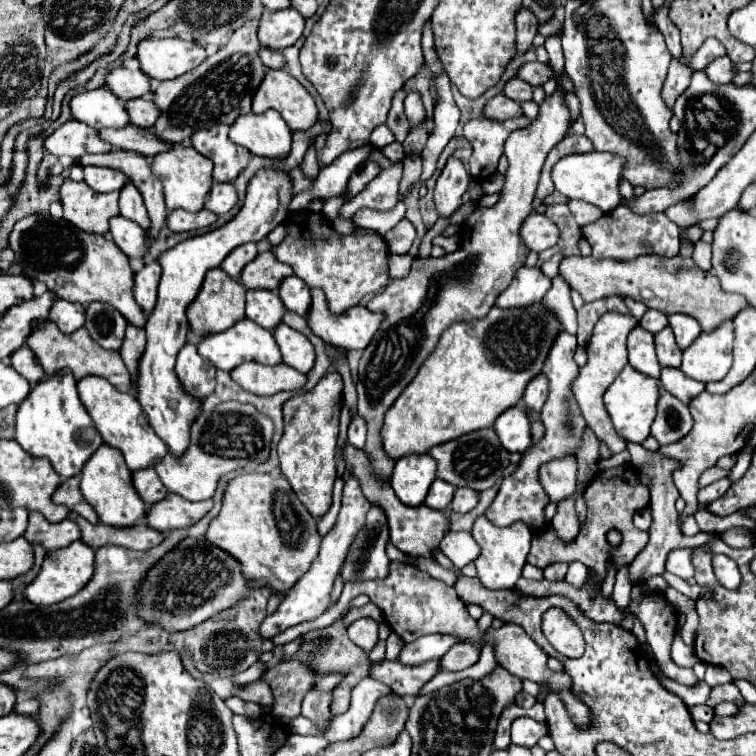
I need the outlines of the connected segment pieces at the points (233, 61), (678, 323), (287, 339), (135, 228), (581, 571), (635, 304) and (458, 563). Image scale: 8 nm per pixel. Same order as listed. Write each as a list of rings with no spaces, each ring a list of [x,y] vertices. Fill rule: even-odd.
[[[247,21],[245,25],[235,29],[225,47],[207,57],[193,71],[177,79],[159,83],[159,87],[153,91],[153,103],[157,103],[161,109],[161,115],[153,125],[157,139],[165,143],[173,143],[179,139],[181,143],[199,127],[213,127],[217,123],[231,125],[239,115],[251,111],[251,97],[267,69],[257,55],[257,25],[259,21]]]
[[[671,315],[669,325],[671,325],[675,339],[677,339],[677,345],[681,349],[689,347],[697,339],[697,335],[701,333],[701,325],[689,315]]]
[[[281,323],[281,325],[277,325],[277,329],[273,329],[273,337],[281,349],[283,363],[287,363],[289,367],[293,367],[301,373],[307,373],[313,367],[315,351],[303,333]]]
[[[117,215],[117,217],[109,219],[109,233],[111,233],[113,241],[117,243],[117,247],[127,257],[143,259],[143,255],[145,255],[145,231],[137,223],[127,221],[125,217]]]
[[[581,561],[569,563],[569,571],[567,571],[567,577],[565,577],[569,583],[573,583],[575,587],[581,587],[585,577],[587,577],[587,567],[581,565]]]
[[[623,297],[623,303],[631,309],[631,313],[633,313],[635,319],[641,319],[643,313],[647,311],[647,305],[645,305],[645,303],[641,303],[641,301],[633,301],[631,297]]]
[[[449,531],[441,543],[441,551],[451,559],[455,567],[465,567],[467,563],[475,561],[479,555],[479,545],[475,543],[473,535],[467,531]]]

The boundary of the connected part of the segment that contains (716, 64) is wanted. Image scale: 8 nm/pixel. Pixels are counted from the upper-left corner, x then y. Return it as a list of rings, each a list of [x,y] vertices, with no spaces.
[[[727,55],[715,59],[713,63],[709,63],[705,67],[705,71],[707,71],[707,77],[711,81],[715,81],[715,83],[729,83],[735,77],[735,73],[737,73],[735,71],[735,63]]]

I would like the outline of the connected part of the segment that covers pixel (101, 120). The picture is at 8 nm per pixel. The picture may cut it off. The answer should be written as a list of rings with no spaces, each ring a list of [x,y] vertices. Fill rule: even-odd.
[[[107,87],[95,91],[81,91],[77,93],[71,103],[73,119],[101,131],[101,129],[121,129],[129,123],[125,113],[125,101],[117,99]]]

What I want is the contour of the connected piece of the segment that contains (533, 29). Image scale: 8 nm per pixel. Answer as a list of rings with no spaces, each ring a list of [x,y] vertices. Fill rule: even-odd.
[[[521,7],[517,11],[517,51],[527,51],[531,47],[535,33],[537,33],[537,17],[533,17],[529,9]]]

